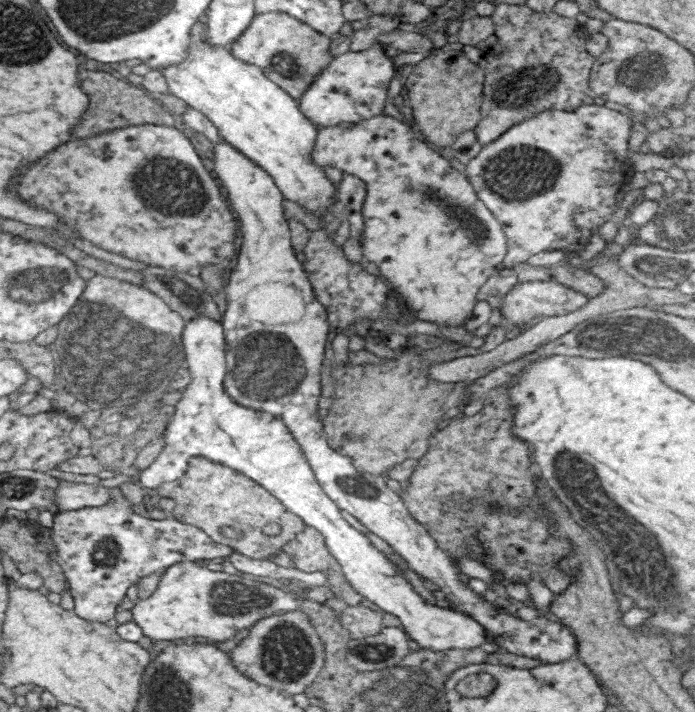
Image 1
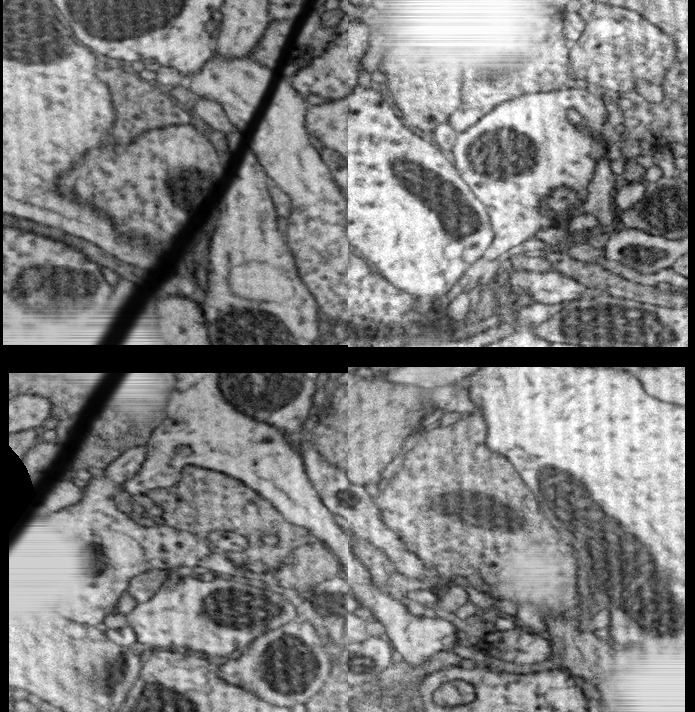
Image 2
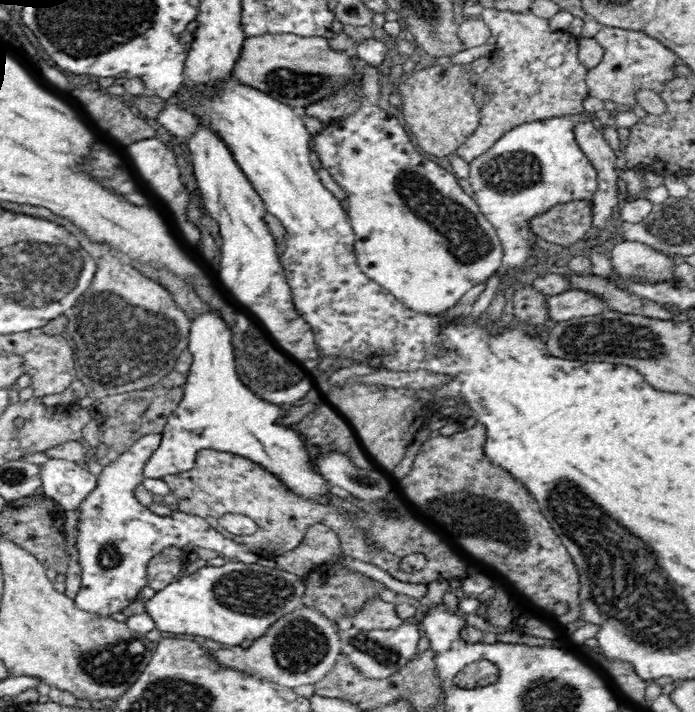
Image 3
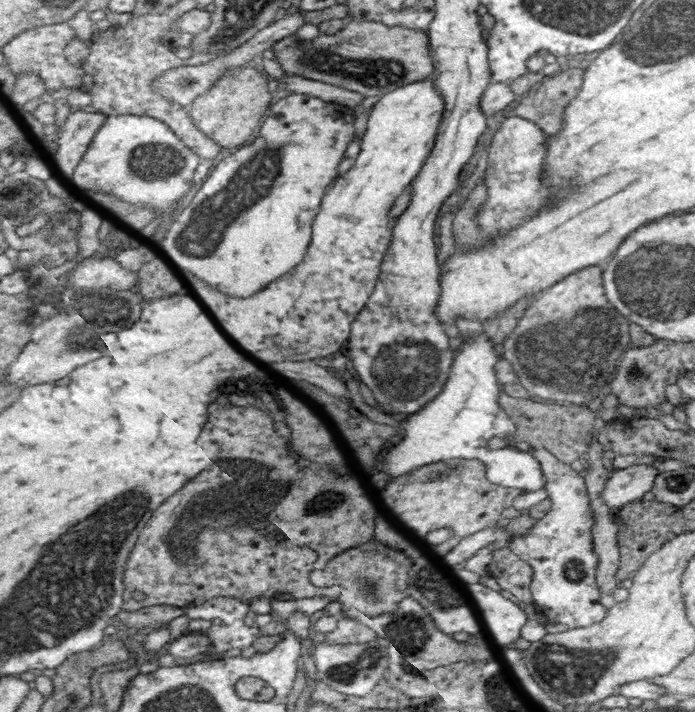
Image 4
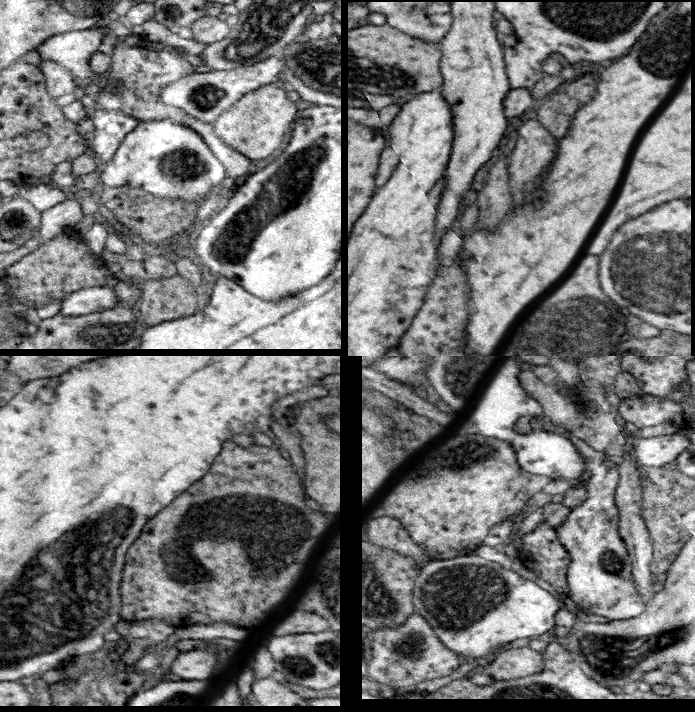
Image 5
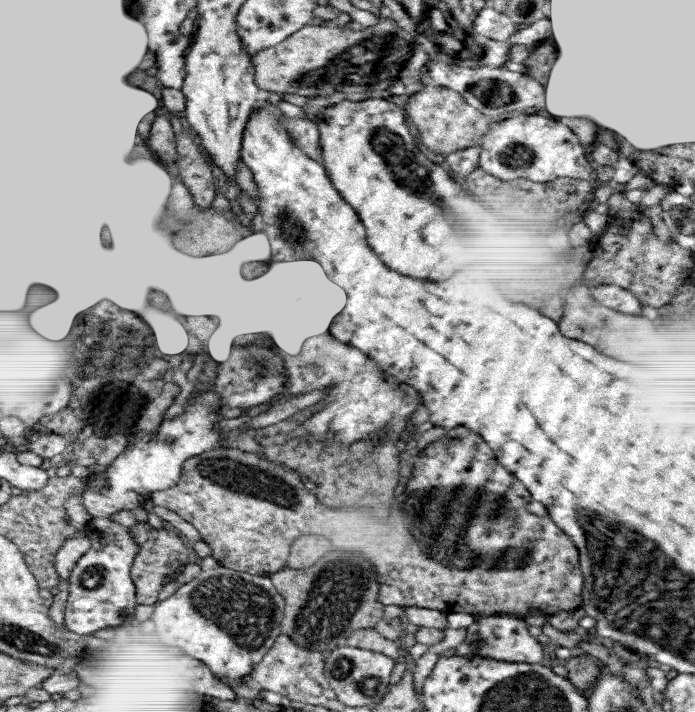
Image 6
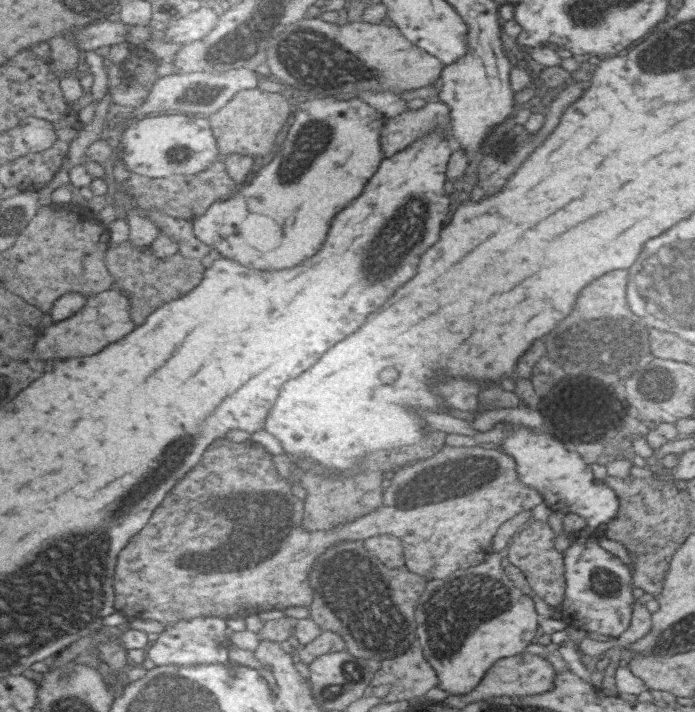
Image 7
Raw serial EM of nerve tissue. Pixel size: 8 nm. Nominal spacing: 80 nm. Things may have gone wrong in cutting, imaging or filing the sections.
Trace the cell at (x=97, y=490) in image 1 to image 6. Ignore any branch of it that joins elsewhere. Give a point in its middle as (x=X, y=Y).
(x=27, y=478)

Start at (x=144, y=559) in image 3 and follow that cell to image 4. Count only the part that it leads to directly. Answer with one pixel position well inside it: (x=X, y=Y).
(x=558, y=547)

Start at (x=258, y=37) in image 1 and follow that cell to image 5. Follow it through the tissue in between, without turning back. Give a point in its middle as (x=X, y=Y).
(x=375, y=59)

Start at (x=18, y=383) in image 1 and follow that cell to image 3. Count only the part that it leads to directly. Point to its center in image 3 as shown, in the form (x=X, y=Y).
(x=1, y=371)

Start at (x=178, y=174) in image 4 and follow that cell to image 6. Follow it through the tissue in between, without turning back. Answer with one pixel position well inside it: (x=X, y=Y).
(x=539, y=148)

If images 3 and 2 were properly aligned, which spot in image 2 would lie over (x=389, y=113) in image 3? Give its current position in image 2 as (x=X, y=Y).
(x=375, y=87)

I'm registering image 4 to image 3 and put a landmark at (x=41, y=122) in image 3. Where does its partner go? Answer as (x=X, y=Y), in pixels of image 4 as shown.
(x=653, y=131)

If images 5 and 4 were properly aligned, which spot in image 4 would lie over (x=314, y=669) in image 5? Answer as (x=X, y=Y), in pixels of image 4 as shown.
(x=358, y=681)

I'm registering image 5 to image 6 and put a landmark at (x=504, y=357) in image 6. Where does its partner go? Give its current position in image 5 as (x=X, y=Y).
(x=197, y=367)

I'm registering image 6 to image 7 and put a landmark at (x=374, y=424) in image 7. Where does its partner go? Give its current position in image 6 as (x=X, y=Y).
(x=320, y=424)

